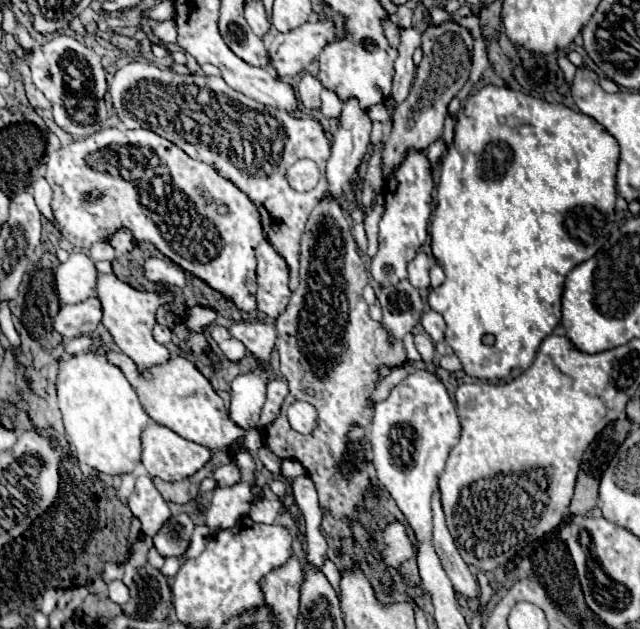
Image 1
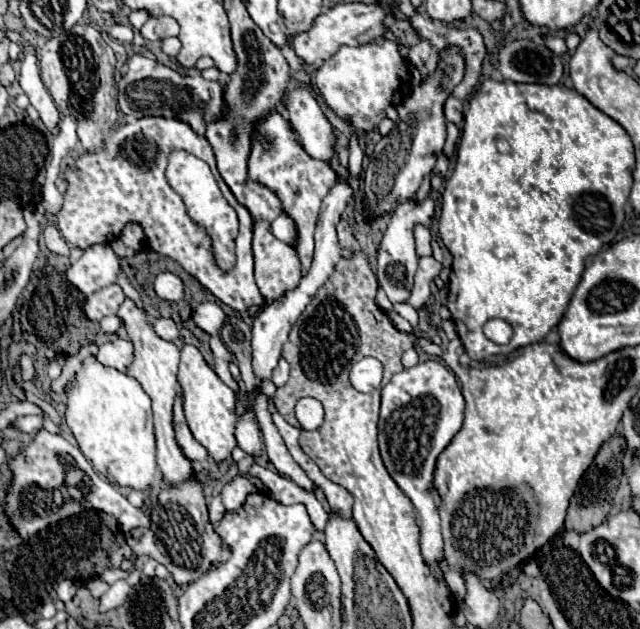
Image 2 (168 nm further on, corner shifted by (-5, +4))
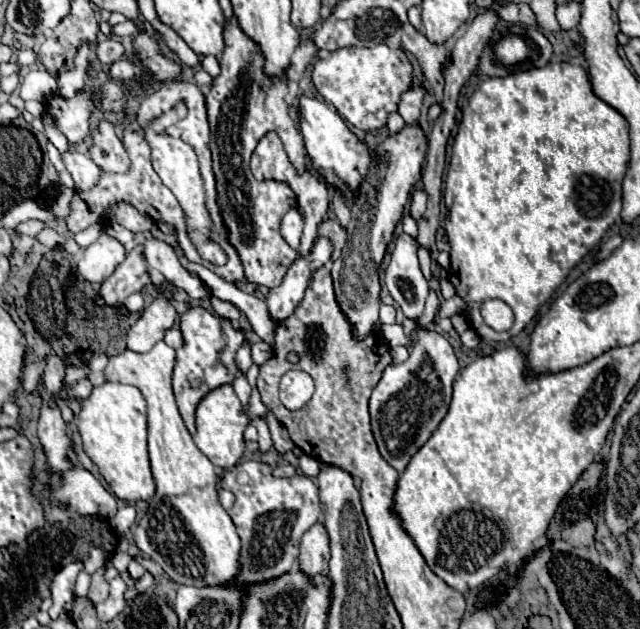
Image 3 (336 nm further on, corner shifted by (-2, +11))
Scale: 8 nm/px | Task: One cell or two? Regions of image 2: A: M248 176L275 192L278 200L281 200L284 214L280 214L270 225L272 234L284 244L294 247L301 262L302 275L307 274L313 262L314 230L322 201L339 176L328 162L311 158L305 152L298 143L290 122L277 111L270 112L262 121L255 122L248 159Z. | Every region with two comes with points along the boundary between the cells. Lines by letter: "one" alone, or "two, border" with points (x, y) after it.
A: two, border (284, 213), (293, 221), (293, 226), (296, 229), (294, 246)

